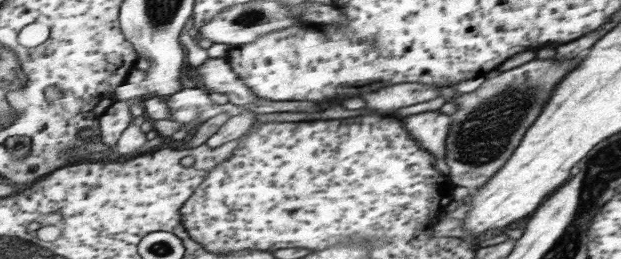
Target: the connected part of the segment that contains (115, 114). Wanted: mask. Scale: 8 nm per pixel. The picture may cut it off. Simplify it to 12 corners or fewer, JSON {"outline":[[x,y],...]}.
{"outline":[[117,102],[101,117],[102,141],[116,143],[135,118],[130,105]]}

